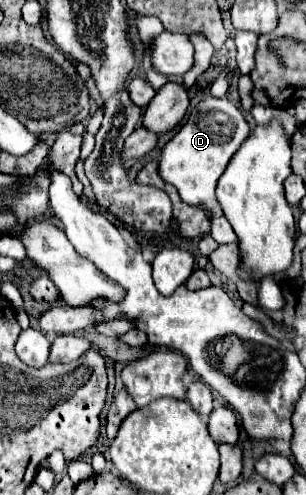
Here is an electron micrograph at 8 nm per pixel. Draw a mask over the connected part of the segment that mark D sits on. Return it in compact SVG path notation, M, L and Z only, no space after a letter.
M205 98L193 106L181 130L163 146L159 156L159 176L179 190L179 196L191 204L201 206L211 218L221 216L215 198L217 180L225 172L229 160L251 134L241 110L227 98Z

